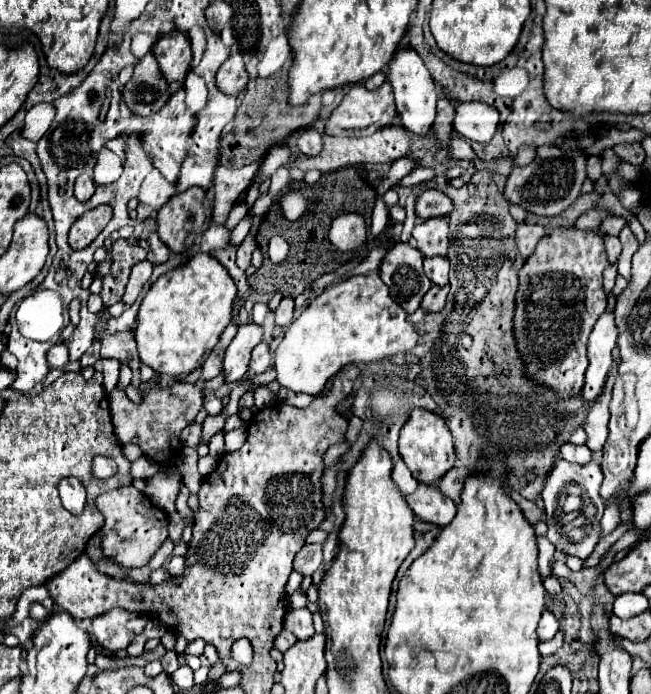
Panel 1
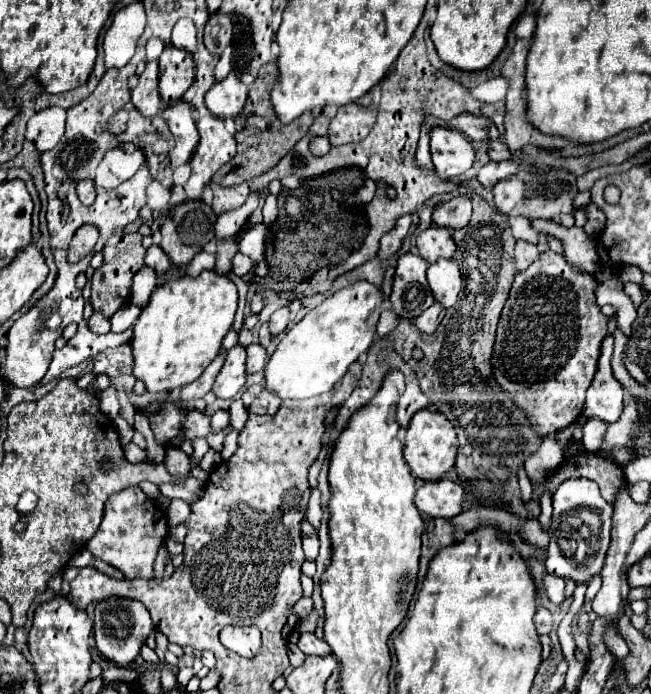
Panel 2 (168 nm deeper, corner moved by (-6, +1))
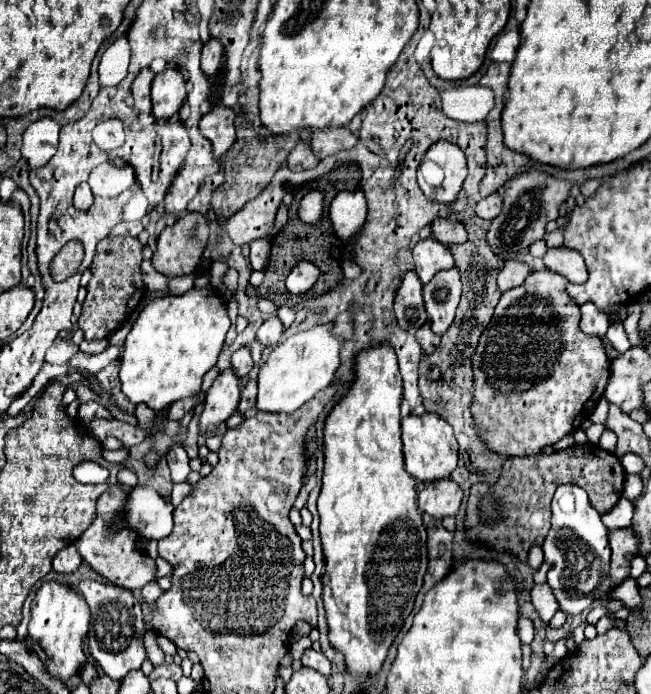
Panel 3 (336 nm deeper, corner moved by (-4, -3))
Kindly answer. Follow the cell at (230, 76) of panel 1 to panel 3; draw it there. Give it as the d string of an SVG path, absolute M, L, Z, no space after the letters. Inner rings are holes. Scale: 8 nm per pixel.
M216 104L200 120L200 132L212 142L216 158L220 158L236 140L234 118L236 118L236 112L232 108L224 104Z

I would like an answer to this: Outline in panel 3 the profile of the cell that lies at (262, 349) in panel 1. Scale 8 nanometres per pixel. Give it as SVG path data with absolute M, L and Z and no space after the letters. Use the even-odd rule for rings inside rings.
M240 348L232 354L232 368L236 372L238 378L244 378L250 374L250 370L254 368L254 360L252 360L252 354L250 354L250 348Z

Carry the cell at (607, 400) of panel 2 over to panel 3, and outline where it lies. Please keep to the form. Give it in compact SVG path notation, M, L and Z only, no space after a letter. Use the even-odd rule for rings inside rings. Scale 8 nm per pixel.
M602 398L602 400L600 400L598 404L596 404L596 408L594 408L594 412L592 412L590 420L592 420L594 424L606 424L606 416L608 416L608 406L610 406L610 402Z

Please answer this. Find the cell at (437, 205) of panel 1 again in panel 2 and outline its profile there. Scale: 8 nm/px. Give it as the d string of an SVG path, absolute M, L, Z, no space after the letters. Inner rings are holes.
M458 196L450 202L438 204L432 212L432 220L434 220L436 226L458 230L458 228L464 228L468 224L470 212L472 212L470 200L464 198L464 196Z

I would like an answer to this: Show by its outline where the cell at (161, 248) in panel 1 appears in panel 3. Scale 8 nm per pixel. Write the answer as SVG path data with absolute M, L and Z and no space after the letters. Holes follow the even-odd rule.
M150 260L142 262L142 278L144 278L144 286L148 290L166 290L166 286L168 286L168 276L156 272L156 268L152 268Z

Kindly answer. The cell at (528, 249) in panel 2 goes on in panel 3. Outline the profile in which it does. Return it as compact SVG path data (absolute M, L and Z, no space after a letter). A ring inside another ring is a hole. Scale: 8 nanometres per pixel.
M508 260L504 264L504 268L500 270L498 274L498 288L502 292L506 292L508 288L514 288L514 286L520 286L526 276L530 274L530 266L522 260Z

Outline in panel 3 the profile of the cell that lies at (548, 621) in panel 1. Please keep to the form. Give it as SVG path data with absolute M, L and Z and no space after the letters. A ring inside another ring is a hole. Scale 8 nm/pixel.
M520 618L518 620L518 636L522 640L522 644L530 644L536 636L536 628L534 628L534 622L530 618Z

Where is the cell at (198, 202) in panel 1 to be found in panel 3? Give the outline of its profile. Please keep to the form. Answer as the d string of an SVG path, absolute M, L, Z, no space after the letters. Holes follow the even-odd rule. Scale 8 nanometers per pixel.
M186 212L182 218L174 222L174 226L166 226L162 234L158 236L158 246L152 256L152 264L158 272L162 272L168 278L190 274L198 268L202 260L202 250L208 242L208 220L200 212Z

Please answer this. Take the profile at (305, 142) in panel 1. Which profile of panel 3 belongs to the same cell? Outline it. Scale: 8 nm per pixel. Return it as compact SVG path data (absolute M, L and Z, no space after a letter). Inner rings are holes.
M298 142L296 148L290 152L286 164L292 170L304 170L304 168L312 168L320 162L320 158L316 158L316 154L312 152L312 148L306 142Z

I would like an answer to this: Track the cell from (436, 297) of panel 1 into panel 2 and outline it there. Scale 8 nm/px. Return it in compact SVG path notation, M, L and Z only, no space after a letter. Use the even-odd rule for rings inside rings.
M436 302L416 318L416 328L424 334L432 334L432 332L436 332L444 314L446 314L446 310Z

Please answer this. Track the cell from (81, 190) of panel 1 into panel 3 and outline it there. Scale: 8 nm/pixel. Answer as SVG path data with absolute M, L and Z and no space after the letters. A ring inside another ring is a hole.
M82 182L82 184L76 188L76 192L74 192L74 206L76 206L78 210L88 210L90 204L92 204L92 200L94 200L92 190L88 188L86 182Z

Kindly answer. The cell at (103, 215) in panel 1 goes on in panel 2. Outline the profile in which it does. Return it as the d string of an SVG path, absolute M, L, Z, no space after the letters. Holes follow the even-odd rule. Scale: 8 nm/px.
M88 224L88 226L78 228L78 232L74 234L74 238L72 238L70 246L68 246L68 254L66 254L68 262L74 264L74 262L82 260L84 256L88 256L92 252L96 240L98 240L98 230L94 226Z

